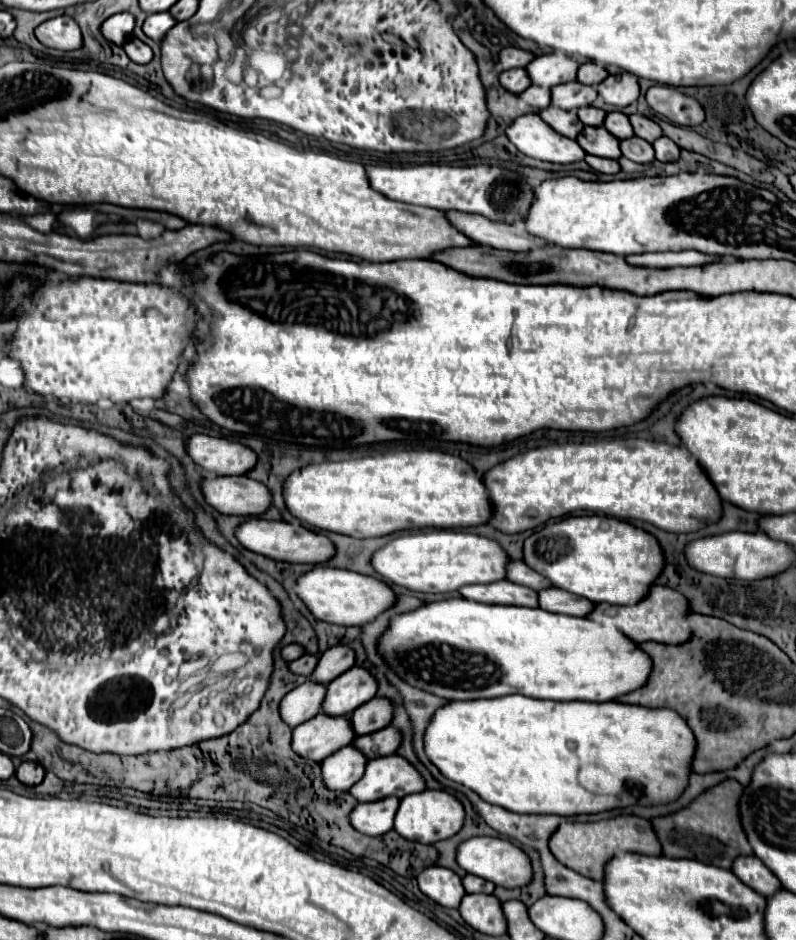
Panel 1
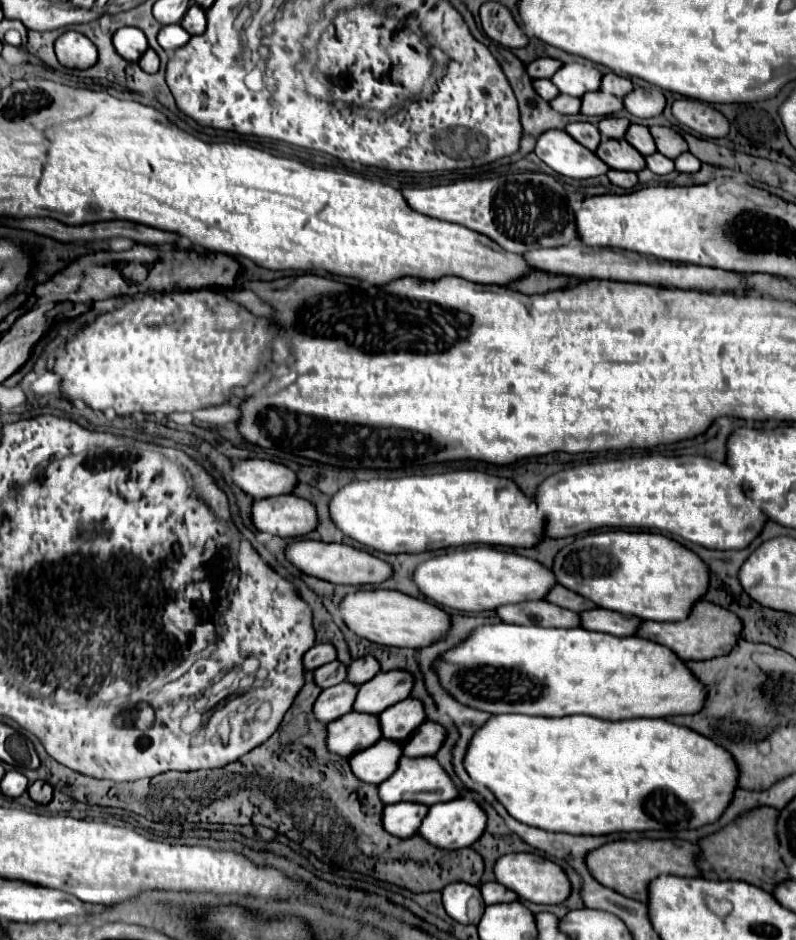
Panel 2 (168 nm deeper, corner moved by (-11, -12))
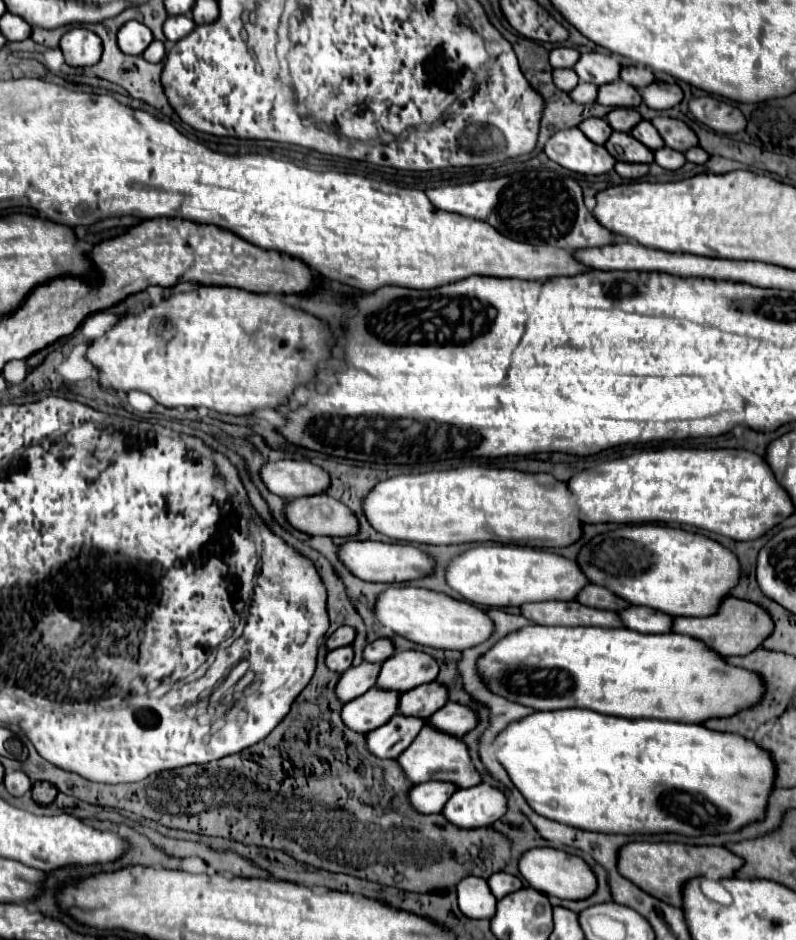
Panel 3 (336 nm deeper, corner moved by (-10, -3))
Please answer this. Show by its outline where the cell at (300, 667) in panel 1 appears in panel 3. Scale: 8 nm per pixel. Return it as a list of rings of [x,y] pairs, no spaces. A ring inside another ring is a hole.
[[[352,646],[336,648],[336,650],[328,652],[328,656],[326,656],[326,668],[332,670],[332,672],[336,672],[336,674],[342,674],[342,672],[346,672],[352,666],[352,658],[354,658]]]

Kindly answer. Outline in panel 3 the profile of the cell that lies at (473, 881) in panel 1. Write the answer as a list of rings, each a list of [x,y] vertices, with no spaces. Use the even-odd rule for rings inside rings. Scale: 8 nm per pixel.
[[[496,872],[488,878],[488,886],[492,890],[492,894],[500,900],[504,898],[504,894],[510,894],[510,892],[516,892],[522,888],[522,882],[520,878],[512,876],[512,874],[506,874],[506,872]]]

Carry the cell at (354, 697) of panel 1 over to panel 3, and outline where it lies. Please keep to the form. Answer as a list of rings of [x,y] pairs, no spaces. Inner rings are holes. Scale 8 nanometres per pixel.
[[[416,650],[398,652],[382,664],[382,670],[376,680],[376,688],[408,692],[414,686],[432,682],[436,674],[438,674],[438,664],[428,654]]]

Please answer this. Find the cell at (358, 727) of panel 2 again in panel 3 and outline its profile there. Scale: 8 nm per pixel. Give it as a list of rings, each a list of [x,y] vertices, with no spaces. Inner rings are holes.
[[[372,688],[360,698],[344,704],[342,722],[358,734],[368,734],[384,726],[396,714],[398,696],[400,694],[388,694],[388,690]]]

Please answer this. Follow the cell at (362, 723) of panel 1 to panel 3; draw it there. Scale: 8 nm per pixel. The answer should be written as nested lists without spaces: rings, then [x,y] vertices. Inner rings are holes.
[[[430,682],[416,686],[404,694],[400,694],[398,700],[398,714],[402,716],[416,716],[416,718],[428,718],[428,714],[434,714],[444,706],[448,700],[448,692],[442,684]]]

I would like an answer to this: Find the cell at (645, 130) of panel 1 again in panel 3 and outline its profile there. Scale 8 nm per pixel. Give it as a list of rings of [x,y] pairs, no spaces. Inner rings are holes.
[[[658,116],[658,118],[652,118],[652,124],[658,130],[658,134],[662,136],[664,144],[668,148],[672,148],[672,150],[684,152],[684,150],[688,150],[688,148],[692,148],[692,146],[698,144],[696,134],[682,120]]]

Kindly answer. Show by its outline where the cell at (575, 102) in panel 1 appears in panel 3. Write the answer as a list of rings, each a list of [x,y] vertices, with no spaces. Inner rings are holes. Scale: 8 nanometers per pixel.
[[[614,80],[614,82],[602,84],[598,88],[596,102],[602,106],[612,106],[612,108],[636,108],[642,102],[642,98],[634,86]]]

